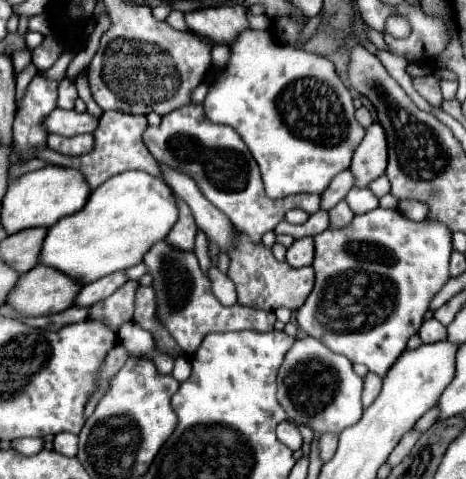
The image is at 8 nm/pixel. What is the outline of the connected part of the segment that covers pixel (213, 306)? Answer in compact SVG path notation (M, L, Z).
M158 241L144 257L144 263L148 267L148 273L154 277L154 291L158 301L158 319L162 325L172 333L176 343L186 351L186 355L192 355L202 339L208 333L224 333L224 331L272 331L276 323L276 315L272 311L262 309L250 309L244 305L232 305L224 307L214 295L210 287L210 279L200 271L196 255L182 253L174 247L170 247L166 241Z

